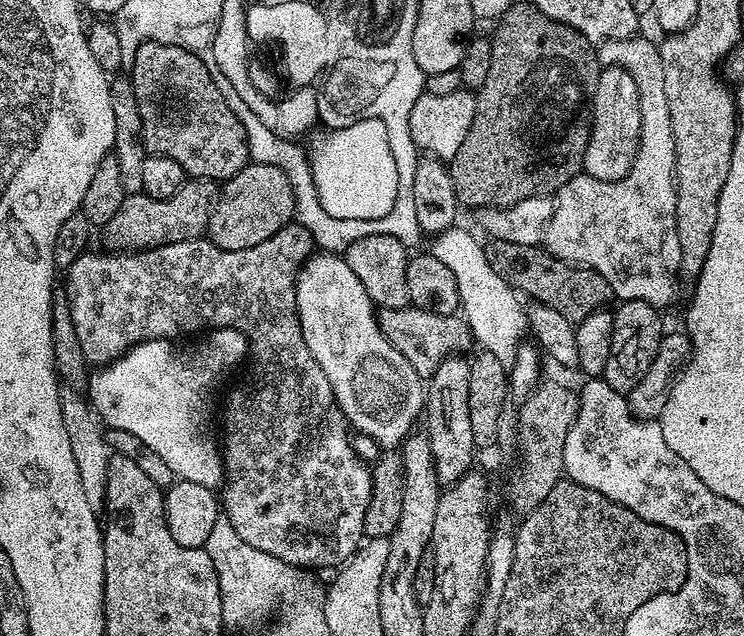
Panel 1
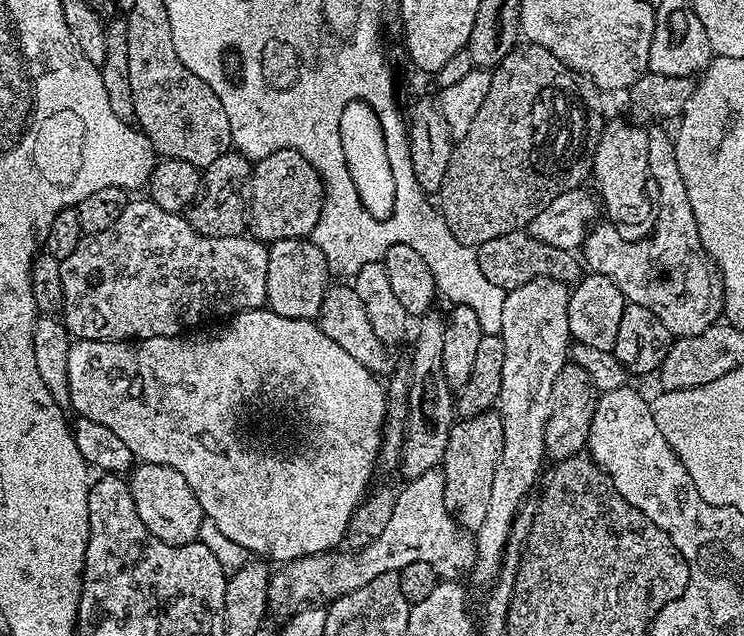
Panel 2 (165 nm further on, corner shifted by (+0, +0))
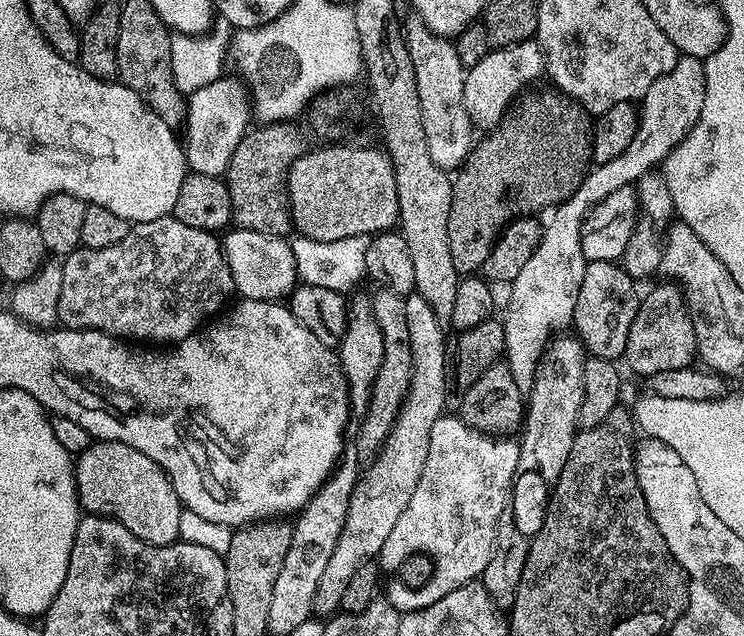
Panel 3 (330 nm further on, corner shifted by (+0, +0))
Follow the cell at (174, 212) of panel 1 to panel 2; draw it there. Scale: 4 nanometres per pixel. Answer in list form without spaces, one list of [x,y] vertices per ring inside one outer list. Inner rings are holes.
[[[230,150],[203,169],[200,195],[186,210],[188,225],[198,234],[222,238],[242,236],[246,232],[246,185],[252,175],[252,164],[241,152]]]

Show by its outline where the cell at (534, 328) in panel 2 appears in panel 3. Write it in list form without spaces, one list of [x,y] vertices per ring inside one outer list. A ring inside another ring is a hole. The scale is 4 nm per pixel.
[[[681,55],[672,69],[662,74],[662,78],[654,82],[654,86],[644,91],[643,101],[638,108],[636,133],[634,138],[630,138],[630,146],[626,146],[622,154],[610,158],[610,162],[596,164],[578,186],[576,193],[564,203],[557,204],[549,215],[553,216],[549,218],[548,224],[546,220],[543,225],[534,254],[530,254],[526,266],[522,266],[522,270],[518,270],[516,277],[510,281],[512,293],[508,296],[508,309],[505,310],[504,316],[502,315],[504,356],[514,382],[522,390],[531,388],[536,377],[536,367],[539,366],[544,356],[544,349],[553,339],[554,334],[563,333],[572,323],[572,311],[578,302],[578,289],[582,286],[582,274],[586,263],[584,255],[580,253],[580,230],[584,227],[590,209],[602,203],[610,194],[614,194],[614,190],[635,185],[636,181],[641,180],[646,173],[659,169],[664,159],[680,145],[682,138],[686,138],[688,131],[696,124],[698,114],[702,114],[702,102],[705,98],[704,60],[699,56]]]

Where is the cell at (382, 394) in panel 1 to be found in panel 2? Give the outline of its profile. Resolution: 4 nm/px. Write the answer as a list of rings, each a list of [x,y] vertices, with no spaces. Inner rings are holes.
[[[311,239],[271,241],[266,270],[267,307],[286,318],[312,320],[319,317],[324,290],[330,284],[328,276],[330,269],[326,258]]]

